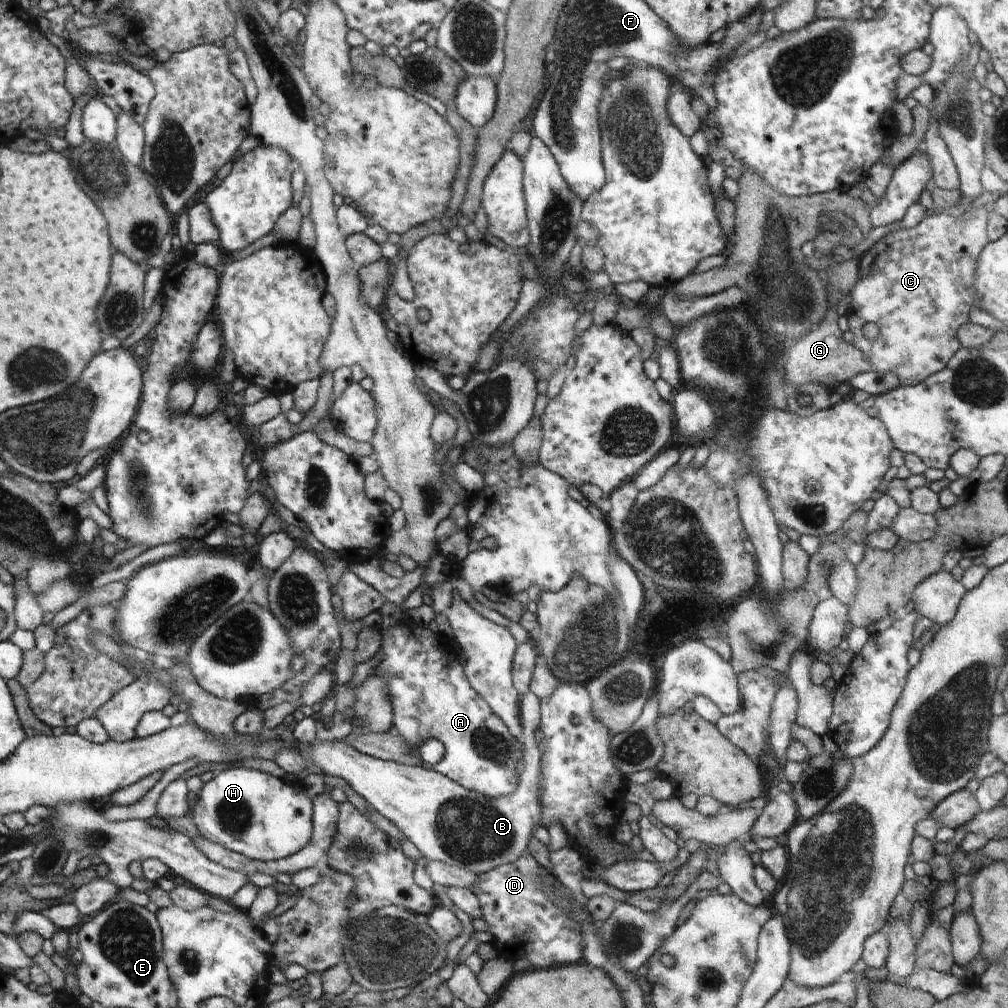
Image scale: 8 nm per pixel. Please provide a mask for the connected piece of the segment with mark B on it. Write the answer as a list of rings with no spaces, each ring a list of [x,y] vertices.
[[[530,690],[526,691],[519,699],[519,717],[521,718],[522,725],[522,746],[525,747],[525,760],[523,761],[522,767],[522,784],[518,787],[511,795],[506,795],[505,797],[498,797],[497,799],[492,797],[487,797],[486,795],[480,794],[478,791],[473,791],[463,787],[461,783],[454,782],[453,779],[448,778],[446,775],[435,771],[429,766],[419,767],[414,764],[402,764],[394,761],[385,761],[382,759],[374,758],[373,756],[364,754],[362,751],[359,751],[356,747],[348,744],[344,741],[329,741],[329,740],[318,740],[318,742],[309,750],[309,758],[313,763],[315,763],[325,775],[330,774],[330,776],[338,776],[338,778],[342,778],[344,782],[347,782],[362,798],[365,798],[372,806],[376,812],[382,814],[390,820],[390,822],[394,822],[394,824],[406,835],[406,838],[418,848],[421,852],[422,857],[426,857],[428,861],[436,861],[443,862],[449,864],[450,866],[457,866],[458,868],[465,868],[469,871],[474,871],[476,874],[481,875],[482,873],[491,871],[493,868],[505,865],[512,864],[516,861],[520,860],[521,855],[527,852],[527,846],[530,842],[530,839],[533,837],[534,830],[538,828],[538,826],[542,826],[543,822],[543,804],[539,801],[541,798],[541,750],[539,749],[539,745],[536,743],[536,731],[539,729],[539,724],[541,721],[541,706],[540,706],[539,698]]]

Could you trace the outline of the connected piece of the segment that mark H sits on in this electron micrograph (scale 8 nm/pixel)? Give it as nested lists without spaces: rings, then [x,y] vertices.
[[[244,767],[228,768],[217,772],[213,779],[204,783],[197,795],[190,817],[199,834],[245,857],[262,861],[283,859],[304,849],[312,840],[313,824],[310,820],[313,820],[313,802],[308,796],[300,794],[300,788],[294,788],[294,781],[286,784],[280,777],[270,776],[270,773]]]

